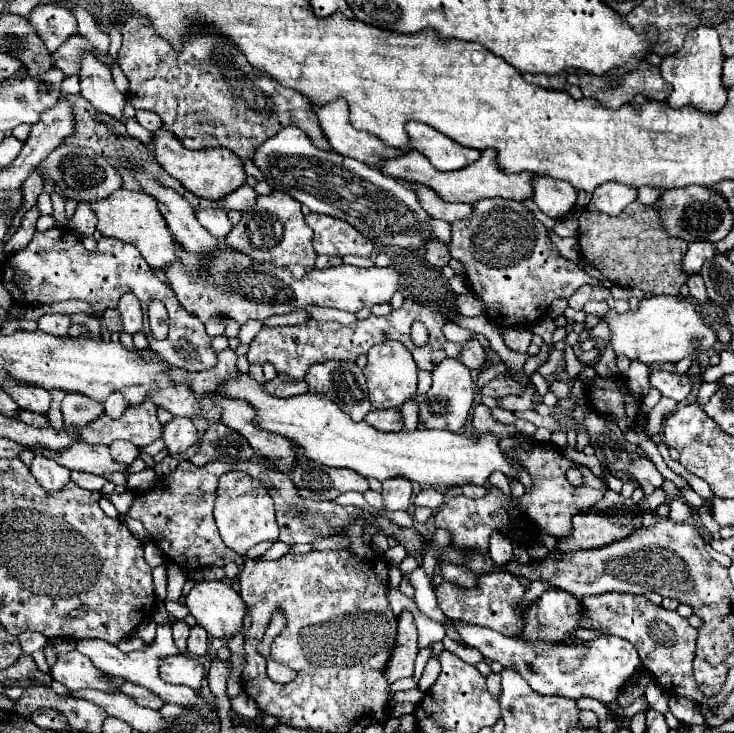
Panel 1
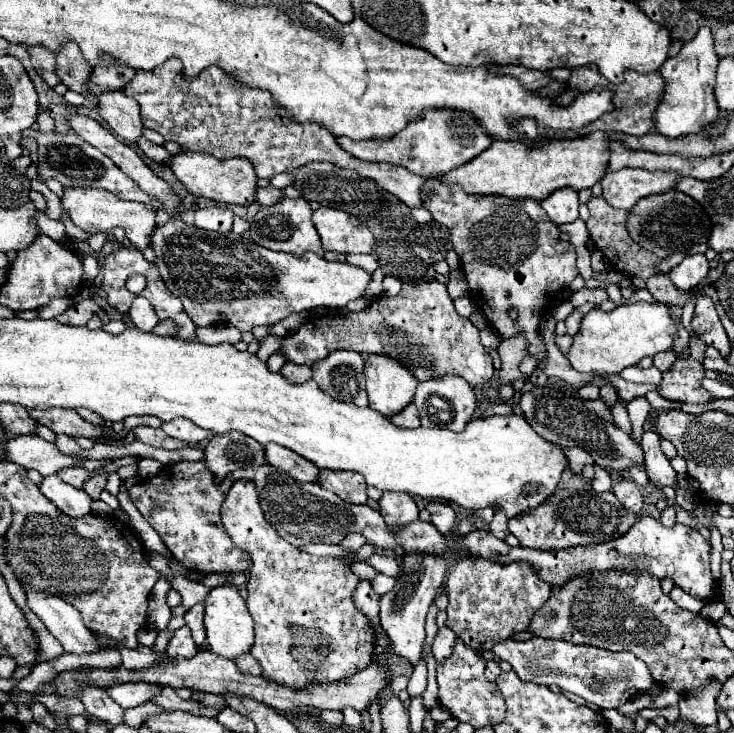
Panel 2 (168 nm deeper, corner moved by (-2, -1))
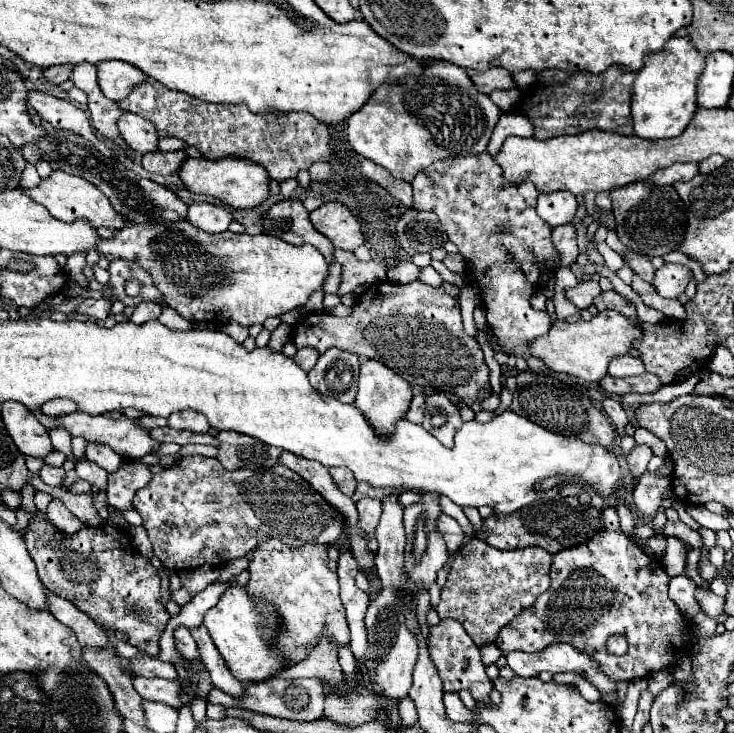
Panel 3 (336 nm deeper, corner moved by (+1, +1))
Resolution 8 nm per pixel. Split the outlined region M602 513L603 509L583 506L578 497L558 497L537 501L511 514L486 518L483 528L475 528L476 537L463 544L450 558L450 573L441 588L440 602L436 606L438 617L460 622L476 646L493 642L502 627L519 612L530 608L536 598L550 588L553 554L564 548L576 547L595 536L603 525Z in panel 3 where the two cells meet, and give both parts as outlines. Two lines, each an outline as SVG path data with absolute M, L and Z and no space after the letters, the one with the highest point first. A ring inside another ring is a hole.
M558 497L546 501L537 501L529 507L524 507L514 513L506 515L493 515L484 520L483 528L475 528L475 538L484 540L490 546L498 550L513 550L513 548L524 548L526 546L538 546L550 554L561 552L564 548L572 548L590 540L602 528L603 509L593 508L593 506L583 506L578 497Z
M468 540L450 558L450 573L436 606L438 617L460 622L476 646L493 642L502 627L550 588L552 558L538 546L498 550L484 540Z

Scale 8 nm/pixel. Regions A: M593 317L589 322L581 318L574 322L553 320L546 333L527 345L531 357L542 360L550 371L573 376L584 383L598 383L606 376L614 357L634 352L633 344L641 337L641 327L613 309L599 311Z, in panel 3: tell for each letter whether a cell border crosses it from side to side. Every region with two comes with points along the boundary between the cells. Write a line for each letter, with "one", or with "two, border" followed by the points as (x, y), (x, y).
A: one

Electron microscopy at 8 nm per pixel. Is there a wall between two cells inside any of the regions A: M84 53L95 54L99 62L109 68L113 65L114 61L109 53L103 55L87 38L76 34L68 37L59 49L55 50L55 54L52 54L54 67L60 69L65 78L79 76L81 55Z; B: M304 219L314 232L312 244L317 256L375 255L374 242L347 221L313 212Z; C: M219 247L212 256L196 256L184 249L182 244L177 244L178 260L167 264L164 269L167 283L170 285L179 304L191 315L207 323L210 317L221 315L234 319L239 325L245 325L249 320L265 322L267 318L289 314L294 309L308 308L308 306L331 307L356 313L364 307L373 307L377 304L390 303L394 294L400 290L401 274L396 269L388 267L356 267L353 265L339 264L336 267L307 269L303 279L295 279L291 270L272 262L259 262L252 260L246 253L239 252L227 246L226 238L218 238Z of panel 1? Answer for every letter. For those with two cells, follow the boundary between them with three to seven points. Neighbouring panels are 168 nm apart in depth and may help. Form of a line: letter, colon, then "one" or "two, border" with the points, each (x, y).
A: one
B: one
C: one

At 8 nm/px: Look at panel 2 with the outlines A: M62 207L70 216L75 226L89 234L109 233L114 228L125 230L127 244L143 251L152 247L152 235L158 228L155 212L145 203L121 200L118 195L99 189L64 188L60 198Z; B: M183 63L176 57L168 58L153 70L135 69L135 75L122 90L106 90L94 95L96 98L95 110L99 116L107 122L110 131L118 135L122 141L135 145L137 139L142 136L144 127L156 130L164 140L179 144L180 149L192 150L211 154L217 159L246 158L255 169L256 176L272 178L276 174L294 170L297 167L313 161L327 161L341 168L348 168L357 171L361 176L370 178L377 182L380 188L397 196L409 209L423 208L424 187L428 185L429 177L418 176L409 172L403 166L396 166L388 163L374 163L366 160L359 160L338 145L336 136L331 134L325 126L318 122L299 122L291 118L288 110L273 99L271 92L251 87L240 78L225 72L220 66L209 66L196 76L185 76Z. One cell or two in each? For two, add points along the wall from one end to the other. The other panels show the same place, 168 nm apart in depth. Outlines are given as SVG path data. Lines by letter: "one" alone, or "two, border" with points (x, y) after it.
A: one
B: two, border (121, 91), (130, 96), (139, 106), (140, 119), (144, 126)

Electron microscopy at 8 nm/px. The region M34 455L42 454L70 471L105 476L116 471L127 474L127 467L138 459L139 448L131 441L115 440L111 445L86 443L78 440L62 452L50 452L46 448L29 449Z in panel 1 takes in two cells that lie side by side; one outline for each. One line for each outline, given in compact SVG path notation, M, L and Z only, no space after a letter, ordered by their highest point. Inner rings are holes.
M78 440L71 444L70 448L62 449L62 452L50 452L46 448L34 447L29 449L34 455L42 454L50 458L63 468L70 471L92 473L92 475L105 476L116 471L127 474L128 465L116 462L110 455L108 445L86 443Z
M115 440L108 446L111 457L118 463L128 465L133 464L140 454L139 448L131 441Z

